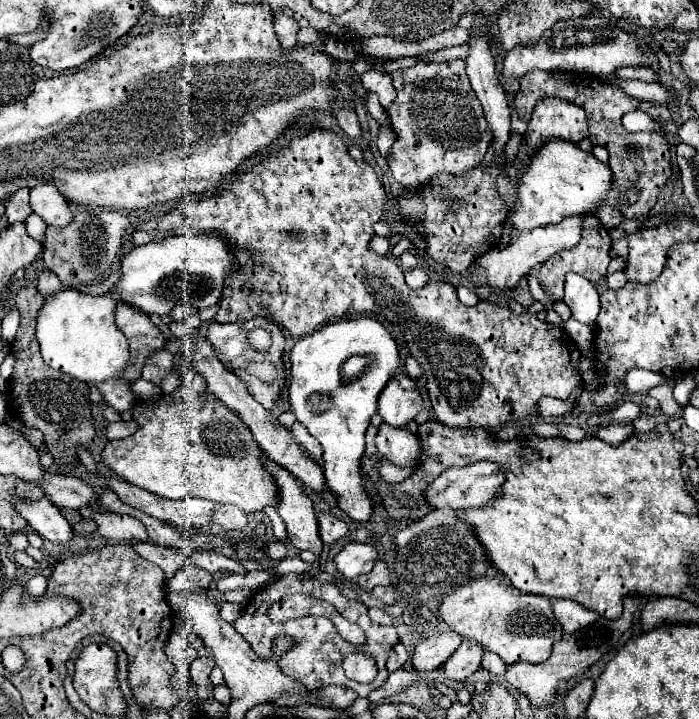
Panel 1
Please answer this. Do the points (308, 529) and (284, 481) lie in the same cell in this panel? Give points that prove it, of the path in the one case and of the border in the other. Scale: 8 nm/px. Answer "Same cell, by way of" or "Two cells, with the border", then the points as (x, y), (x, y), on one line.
Same cell, by way of (308, 527)

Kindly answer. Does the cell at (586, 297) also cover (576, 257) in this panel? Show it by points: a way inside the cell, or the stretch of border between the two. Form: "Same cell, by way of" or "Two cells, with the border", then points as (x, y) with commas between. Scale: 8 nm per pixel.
Two cells, with the border (563, 300), (565, 295), (565, 278), (568, 273), (574, 272), (582, 275), (582, 277), (595, 284)

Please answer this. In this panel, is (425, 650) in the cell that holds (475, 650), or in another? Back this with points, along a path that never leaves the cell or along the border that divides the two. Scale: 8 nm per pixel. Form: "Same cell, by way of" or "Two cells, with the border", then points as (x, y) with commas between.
Two cells, with the border (440, 671), (441, 666), (452, 656), (452, 653), (454, 653), (454, 651), (456, 651), (456, 649), (460, 646), (460, 643), (462, 643), (463, 639)

